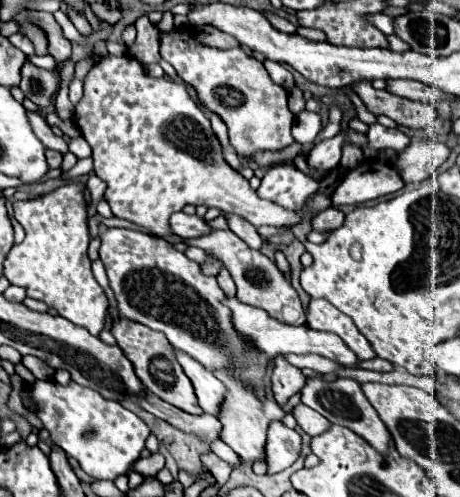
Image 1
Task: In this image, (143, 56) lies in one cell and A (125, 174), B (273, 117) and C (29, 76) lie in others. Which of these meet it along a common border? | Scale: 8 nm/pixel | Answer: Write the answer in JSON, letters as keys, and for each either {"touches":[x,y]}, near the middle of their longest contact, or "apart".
{"A":{"touches":[136,58]},"B":{"touches":[160,45]},"C":"apart"}

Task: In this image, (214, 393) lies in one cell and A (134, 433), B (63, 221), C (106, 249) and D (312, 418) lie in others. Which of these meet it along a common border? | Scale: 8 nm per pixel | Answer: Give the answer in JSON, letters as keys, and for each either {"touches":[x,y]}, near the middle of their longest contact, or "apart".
{"A":"apart","B":"apart","C":{"touches":[194,358]},"D":"apart"}

